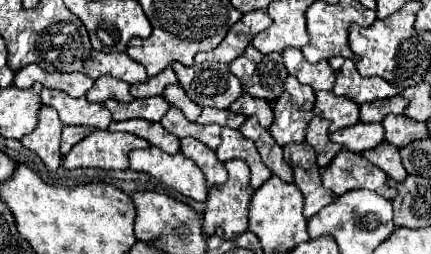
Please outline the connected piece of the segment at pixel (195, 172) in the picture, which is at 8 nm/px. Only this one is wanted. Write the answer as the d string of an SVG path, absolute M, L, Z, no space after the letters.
M148 147L144 151L132 151L128 159L132 171L148 173L186 197L206 201L208 187L204 175L200 173L198 165L194 165L194 161L184 157L182 153L168 155L158 147Z

